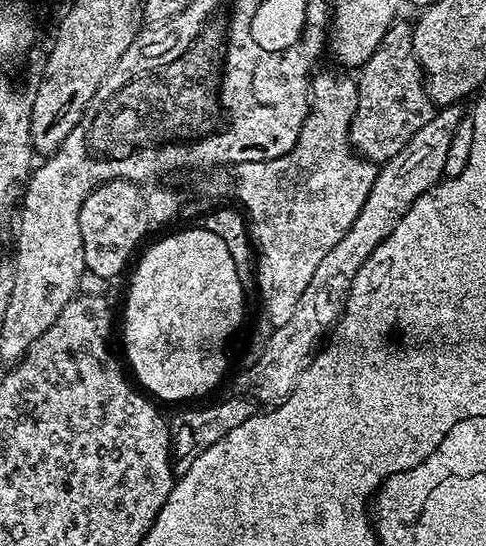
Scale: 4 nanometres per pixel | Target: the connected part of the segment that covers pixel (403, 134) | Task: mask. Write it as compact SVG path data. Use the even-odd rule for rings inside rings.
M394 22L385 34L383 34L382 41L379 42L378 48L371 54L370 60L359 68L359 74L356 77L357 81L357 105L355 106L355 114L353 121L349 127L349 142L353 145L353 151L359 156L365 157L367 160L374 162L384 162L395 158L395 154L399 154L403 150L403 146L407 146L407 142L411 142L411 138L415 138L415 134L419 130L423 130L423 126L427 126L427 122L431 122L435 111L435 105L432 98L429 96L429 91L425 88L425 74L421 70L421 63L418 62L417 57L413 55L413 30L407 23Z

